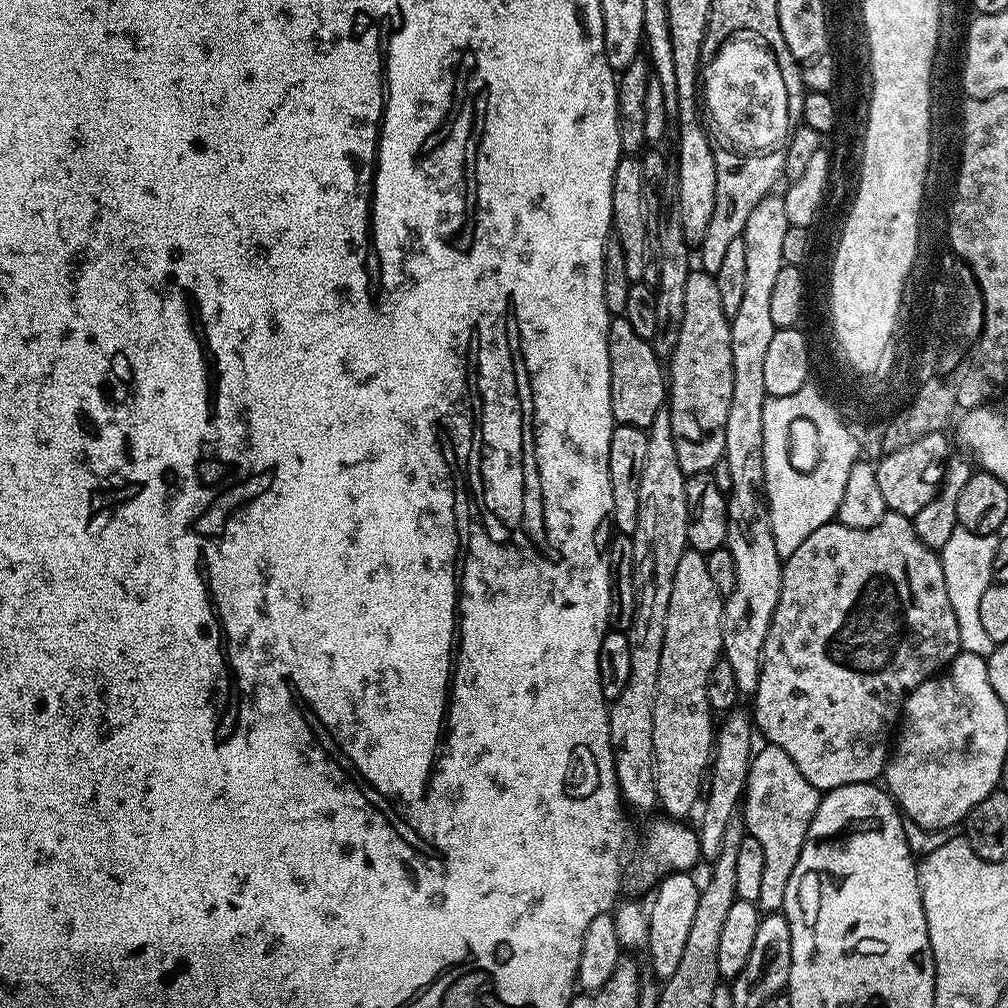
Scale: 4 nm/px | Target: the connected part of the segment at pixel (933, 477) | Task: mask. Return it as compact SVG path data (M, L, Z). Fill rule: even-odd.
M944 432L926 434L918 438L918 442L910 442L910 446L902 446L900 450L885 452L876 464L878 487L882 489L882 498L886 498L888 511L897 512L909 518L918 514L929 504L930 498L936 496L940 483L945 478L944 459L948 456L948 440Z

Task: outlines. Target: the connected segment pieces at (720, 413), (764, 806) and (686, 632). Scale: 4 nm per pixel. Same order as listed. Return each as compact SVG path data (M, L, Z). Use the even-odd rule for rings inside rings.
M693 270L686 278L686 311L682 314L682 330L678 330L678 346L674 346L672 359L666 364L666 411L670 414L670 430L674 430L674 451L678 454L678 466L682 466L685 477L699 472L711 472L726 450L726 417L730 415L730 402L734 398L734 354L730 350L730 330L732 322L722 310L722 297L718 295L718 282L715 275L703 270Z
M765 743L763 747L757 747L752 758L742 815L747 835L758 838L766 854L766 870L762 870L762 887L756 904L761 913L767 914L783 909L786 886L792 880L794 866L798 866L802 846L806 842L806 830L810 830L810 822L818 810L822 793L802 778L802 770L794 766L794 758L790 758L786 750L770 743Z
M686 550L682 558L678 558L678 570L674 570L674 586L670 590L670 606L666 610L662 662L658 662L658 694L654 698L652 737L656 763L656 798L659 807L664 807L665 817L688 818L684 816L690 815L692 811L695 813L701 803L702 785L714 751L714 713L706 696L706 682L710 679L710 670L714 670L714 666L722 659L723 651L724 597L710 579L705 553Z

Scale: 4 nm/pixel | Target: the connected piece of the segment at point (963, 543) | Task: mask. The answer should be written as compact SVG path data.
M957 527L956 533L946 542L939 553L940 565L946 578L946 594L950 594L950 606L954 606L954 618L958 618L958 638L963 651L978 654L987 658L996 648L996 644L982 627L979 604L982 594L992 583L992 567L994 566L994 550L998 550L1000 536L976 536L964 528Z

